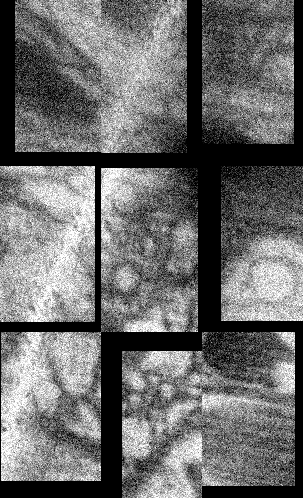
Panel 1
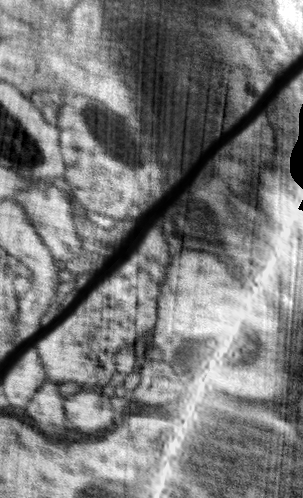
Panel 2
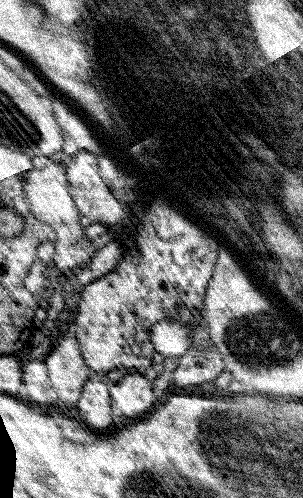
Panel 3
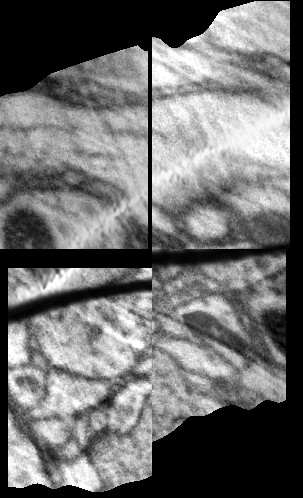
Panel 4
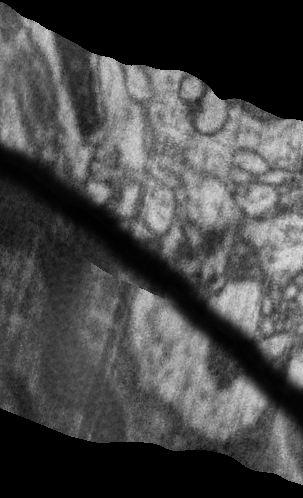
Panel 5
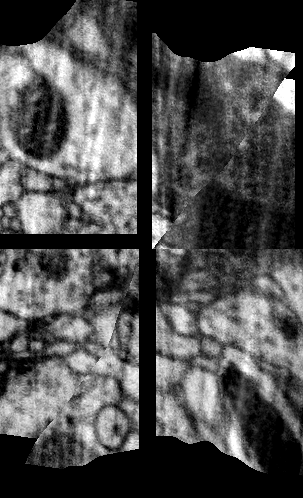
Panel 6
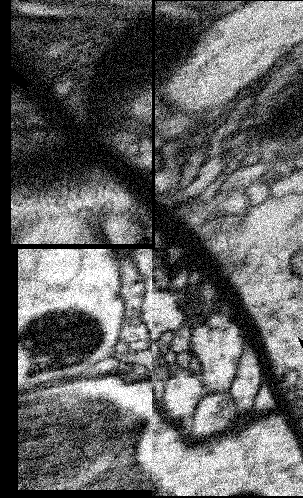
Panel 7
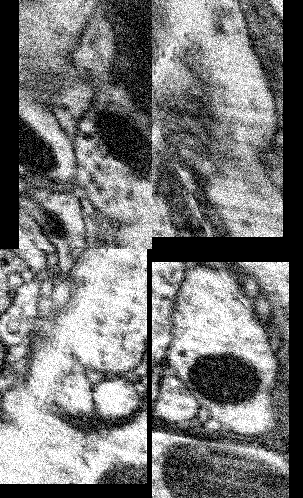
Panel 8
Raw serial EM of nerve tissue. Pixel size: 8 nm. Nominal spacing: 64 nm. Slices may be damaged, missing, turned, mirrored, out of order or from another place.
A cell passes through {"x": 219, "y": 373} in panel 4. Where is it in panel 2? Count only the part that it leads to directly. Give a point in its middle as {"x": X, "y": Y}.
{"x": 16, "y": 234}

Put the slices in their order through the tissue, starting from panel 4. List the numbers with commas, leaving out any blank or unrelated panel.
4, 8, 2, 3, 6, 5, 7, 1

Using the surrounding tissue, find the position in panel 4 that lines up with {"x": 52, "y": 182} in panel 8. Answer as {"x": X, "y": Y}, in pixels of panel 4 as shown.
{"x": 245, "y": 315}

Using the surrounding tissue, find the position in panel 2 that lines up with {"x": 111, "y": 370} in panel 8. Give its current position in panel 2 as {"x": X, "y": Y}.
{"x": 84, "y": 380}

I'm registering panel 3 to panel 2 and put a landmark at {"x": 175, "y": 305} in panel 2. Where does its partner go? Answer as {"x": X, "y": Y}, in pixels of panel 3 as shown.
{"x": 224, "y": 283}

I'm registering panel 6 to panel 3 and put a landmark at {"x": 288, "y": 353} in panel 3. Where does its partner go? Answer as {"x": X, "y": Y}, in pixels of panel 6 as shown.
{"x": 29, "y": 98}

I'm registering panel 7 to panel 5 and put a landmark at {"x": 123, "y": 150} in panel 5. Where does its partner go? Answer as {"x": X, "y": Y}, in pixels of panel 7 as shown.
{"x": 286, "y": 198}

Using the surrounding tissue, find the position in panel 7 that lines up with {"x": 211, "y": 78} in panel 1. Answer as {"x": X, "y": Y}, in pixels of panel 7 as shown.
{"x": 105, "y": 132}

